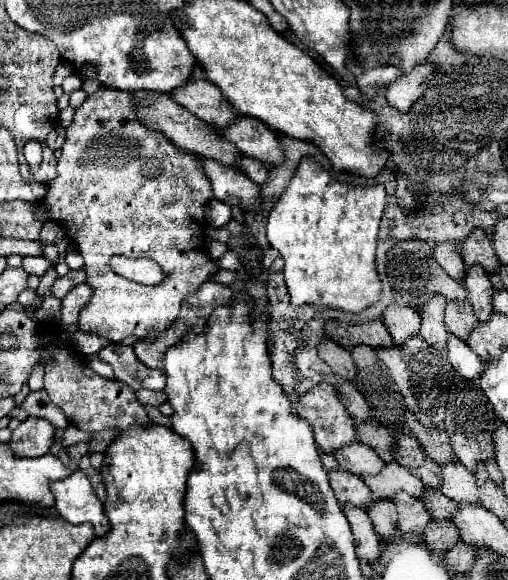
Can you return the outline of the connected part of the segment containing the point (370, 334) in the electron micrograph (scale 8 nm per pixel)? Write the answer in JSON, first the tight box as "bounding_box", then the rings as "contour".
{"bounding_box":[339,321,393,349],"contour":[[[369,321],[365,325],[353,325],[351,327],[351,339],[343,339],[345,343],[339,343],[345,349],[353,349],[359,345],[367,345],[371,349],[387,349],[393,347],[393,339],[385,325],[381,321]]]}

